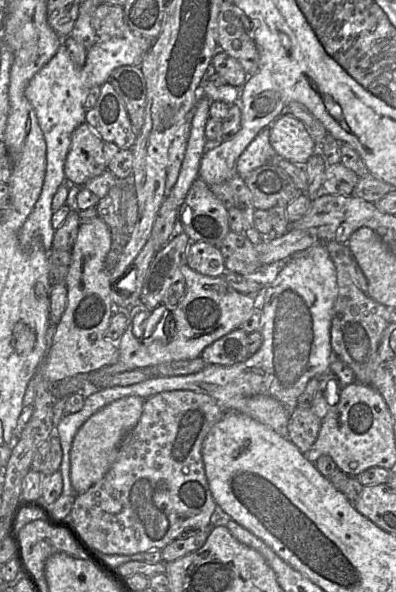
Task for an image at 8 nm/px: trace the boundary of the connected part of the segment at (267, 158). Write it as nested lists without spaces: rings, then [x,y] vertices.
[[[269,128],[263,129],[238,158],[236,171],[243,179],[255,169],[275,164],[276,158],[281,158],[271,146],[269,136]]]

